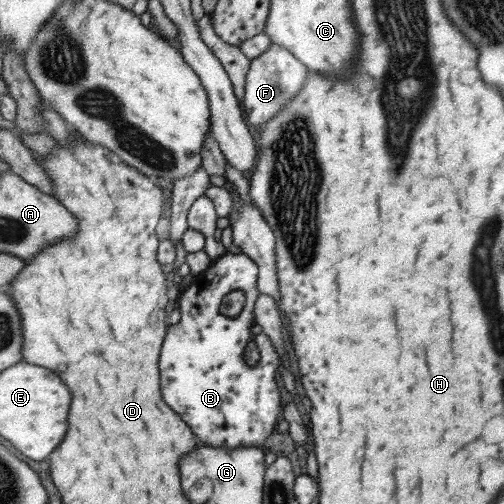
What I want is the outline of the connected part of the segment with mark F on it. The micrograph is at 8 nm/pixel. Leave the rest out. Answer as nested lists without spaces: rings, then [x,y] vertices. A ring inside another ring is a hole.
[[[270,43],[267,50],[261,52],[259,56],[252,58],[244,80],[243,99],[240,102],[247,125],[253,131],[257,131],[283,106],[287,106],[287,102],[291,102],[291,98],[301,90],[307,72],[306,66],[299,62],[291,52],[273,43]]]

